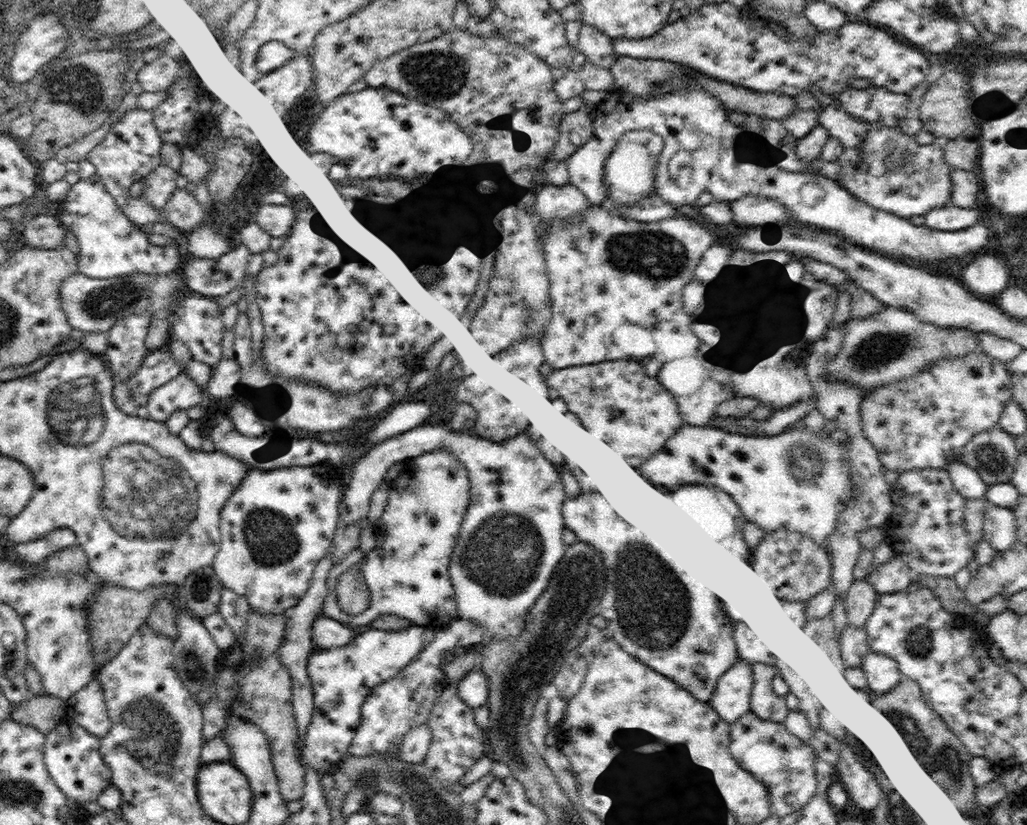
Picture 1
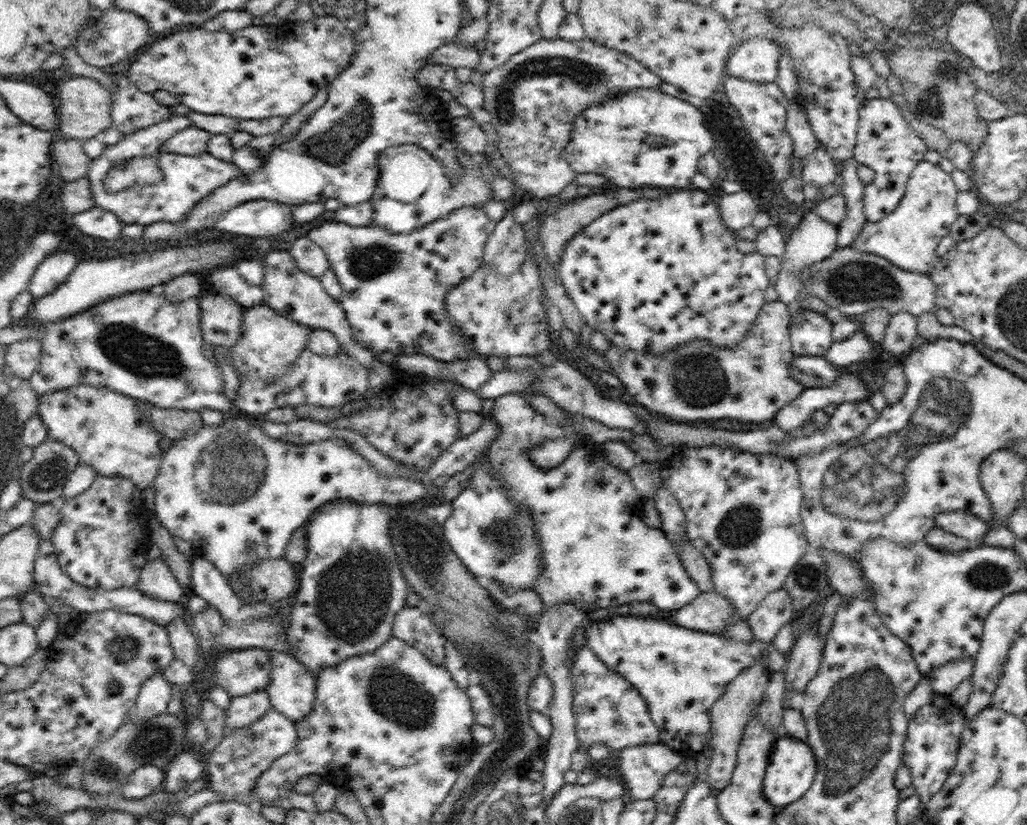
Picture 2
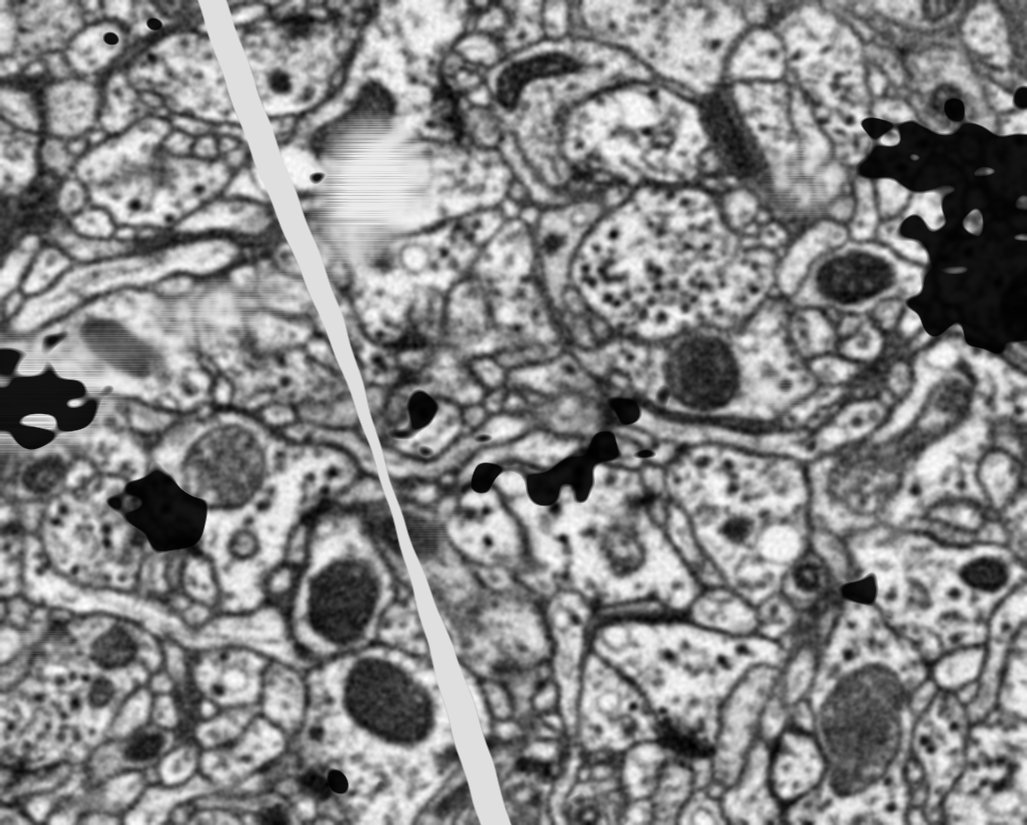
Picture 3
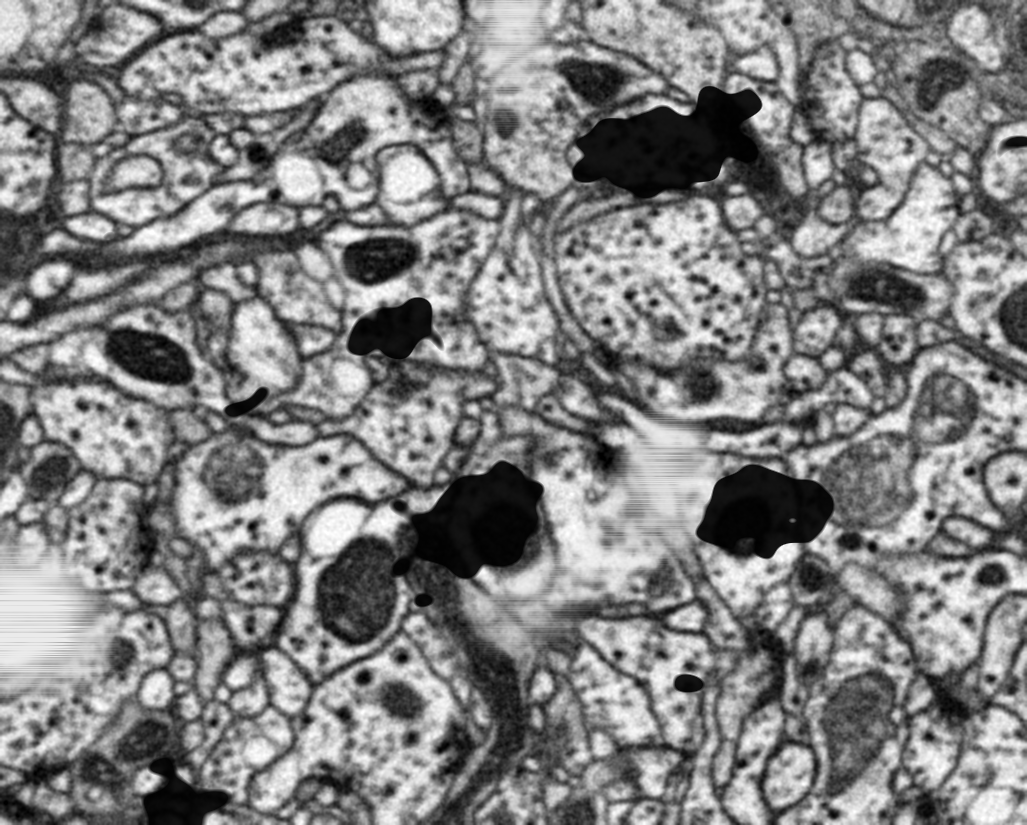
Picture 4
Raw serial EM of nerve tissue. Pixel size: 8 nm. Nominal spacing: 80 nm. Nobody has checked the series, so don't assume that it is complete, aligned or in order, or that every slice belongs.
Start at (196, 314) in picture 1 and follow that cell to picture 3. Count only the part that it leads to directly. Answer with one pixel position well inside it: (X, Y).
(813, 336)

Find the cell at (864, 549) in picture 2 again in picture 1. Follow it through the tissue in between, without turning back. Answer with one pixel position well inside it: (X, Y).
(55, 611)

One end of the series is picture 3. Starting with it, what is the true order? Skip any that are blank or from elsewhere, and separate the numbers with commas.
3, 2, 4, 1

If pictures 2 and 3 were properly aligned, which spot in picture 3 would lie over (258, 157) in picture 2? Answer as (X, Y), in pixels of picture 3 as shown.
(247, 161)

